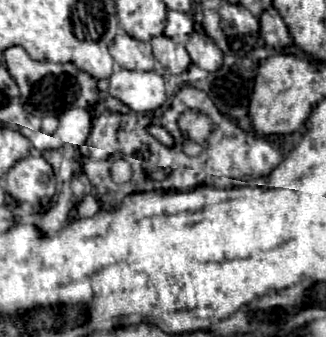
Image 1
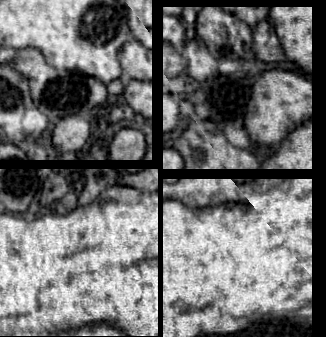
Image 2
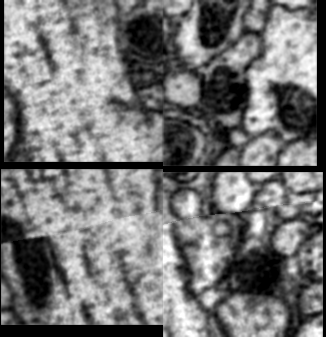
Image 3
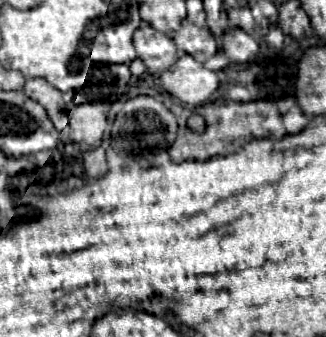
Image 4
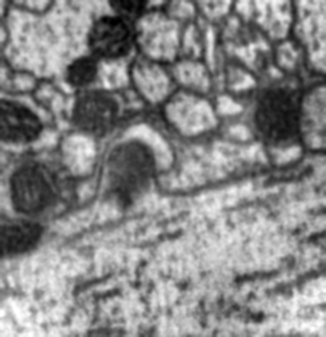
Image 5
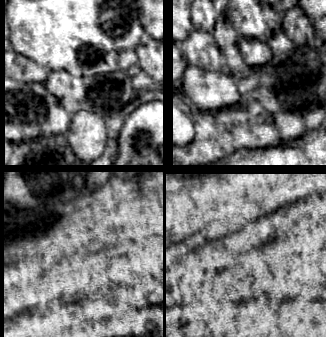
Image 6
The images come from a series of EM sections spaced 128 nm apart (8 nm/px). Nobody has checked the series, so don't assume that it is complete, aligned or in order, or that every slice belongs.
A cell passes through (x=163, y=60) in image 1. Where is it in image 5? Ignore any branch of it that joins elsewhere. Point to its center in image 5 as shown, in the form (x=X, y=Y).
(x=192, y=75)

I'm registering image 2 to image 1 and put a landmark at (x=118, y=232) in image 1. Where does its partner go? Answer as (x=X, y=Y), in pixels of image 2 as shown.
(x=90, y=235)

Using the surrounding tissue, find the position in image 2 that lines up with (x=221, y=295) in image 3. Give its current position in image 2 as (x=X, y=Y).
(x=256, y=136)

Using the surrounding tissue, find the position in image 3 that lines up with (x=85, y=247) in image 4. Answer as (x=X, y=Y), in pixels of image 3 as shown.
(x=72, y=85)

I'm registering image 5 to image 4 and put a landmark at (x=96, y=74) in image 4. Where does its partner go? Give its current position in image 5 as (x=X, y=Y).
(x=89, y=103)

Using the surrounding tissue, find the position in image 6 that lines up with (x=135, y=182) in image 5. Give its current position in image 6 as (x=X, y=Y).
(x=144, y=160)

